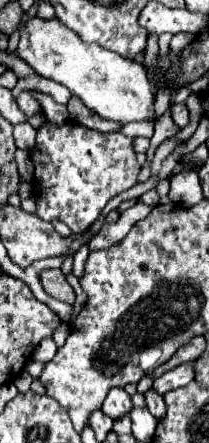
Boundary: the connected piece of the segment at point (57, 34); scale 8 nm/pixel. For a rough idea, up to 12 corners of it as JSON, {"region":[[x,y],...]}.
{"region":[[28,20],[18,54],[100,118],[156,120],[146,66]]}

